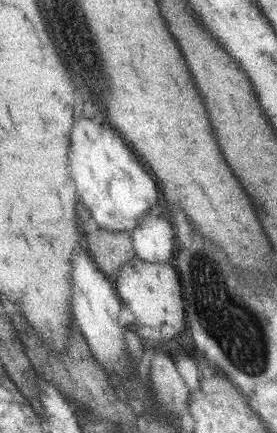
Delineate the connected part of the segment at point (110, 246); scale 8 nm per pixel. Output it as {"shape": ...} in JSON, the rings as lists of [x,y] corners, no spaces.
{"shape":[[[97,229],[92,232],[96,242],[88,242],[90,256],[94,254],[97,268],[105,276],[118,276],[126,262],[136,258],[131,231],[108,232]]]}

